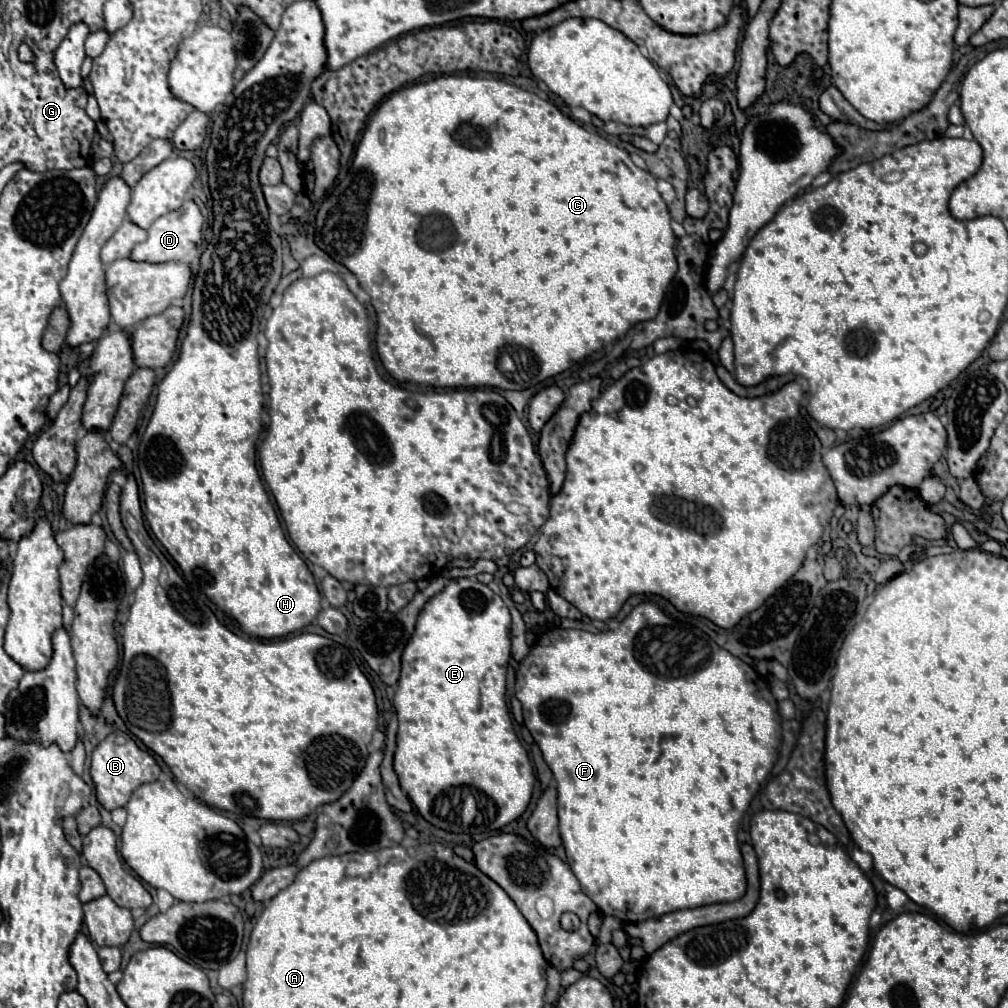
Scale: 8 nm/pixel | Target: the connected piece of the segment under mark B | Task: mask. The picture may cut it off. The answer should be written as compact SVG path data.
M115 731L115 733L109 733L109 735L95 747L95 751L91 755L91 779L95 783L97 801L107 811L113 811L113 809L125 807L129 797L133 795L133 791L139 785L157 781L161 767L157 765L157 761L147 751L139 749L137 743L127 733Z

